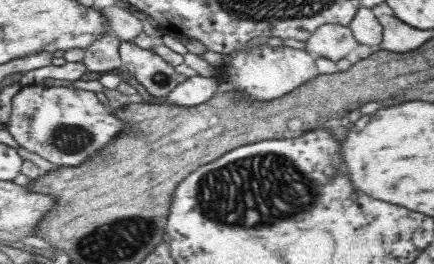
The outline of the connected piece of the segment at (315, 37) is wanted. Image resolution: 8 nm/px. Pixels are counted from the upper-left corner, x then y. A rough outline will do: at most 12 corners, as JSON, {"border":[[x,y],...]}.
{"border":[[350,26],[317,27],[304,49],[315,58],[346,59],[360,45]]}

